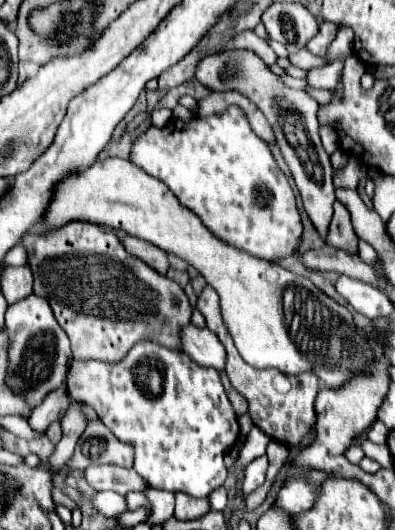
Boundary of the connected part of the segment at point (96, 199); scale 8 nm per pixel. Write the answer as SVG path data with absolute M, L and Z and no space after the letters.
M107 158L63 180L63 184L59 184L59 188L55 190L51 206L39 222L37 232L43 234L43 230L51 230L51 226L65 226L71 220L85 220L103 224L111 230L123 230L129 236L147 240L167 254L175 254L197 268L207 284L213 286L221 298L223 320L233 334L239 354L245 358L247 364L255 368L277 368L285 374L313 372L319 376L323 386L327 384L327 388L339 388L343 386L343 380L353 378L355 372L361 372L371 364L371 346L353 324L353 316L345 306L325 296L317 286L313 286L311 280L303 276L297 278L297 274L269 260L239 254L237 250L223 246L223 242L219 242L217 238L211 238L211 234L207 234L207 230L199 226L199 218L195 218L191 210L183 210L183 206L175 202L175 196L171 194L171 190L167 190L167 186L163 186L163 182L151 178L149 174L143 174L143 170L139 170L139 166L131 164L129 160Z

